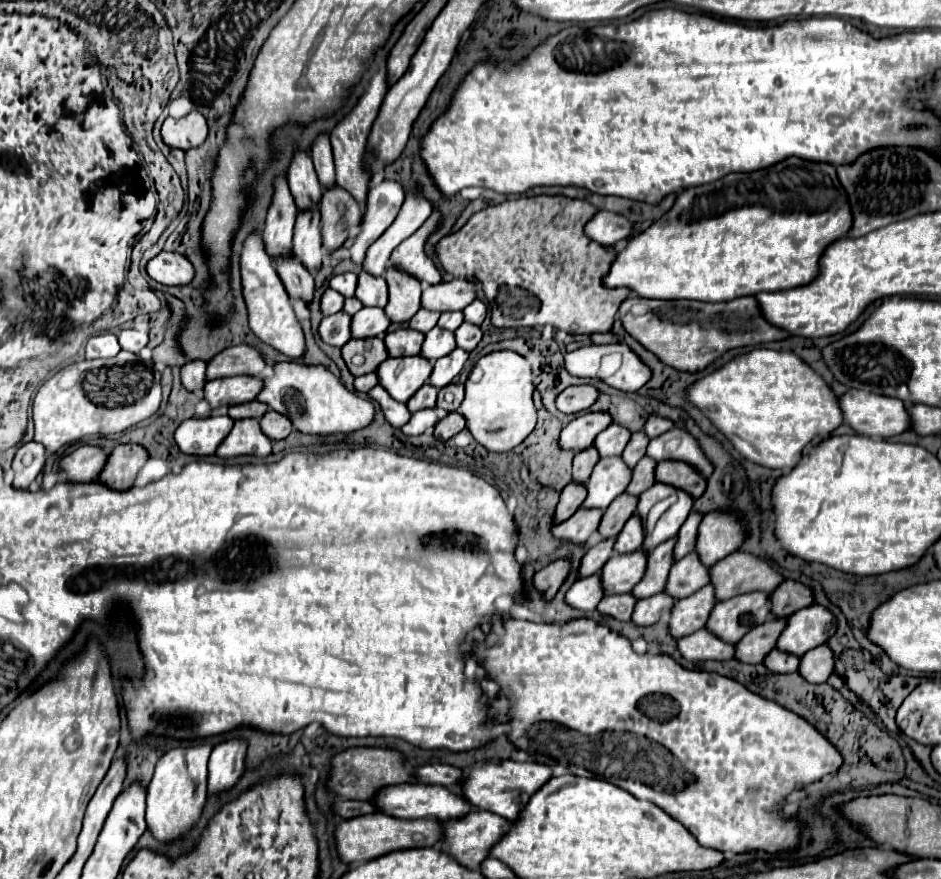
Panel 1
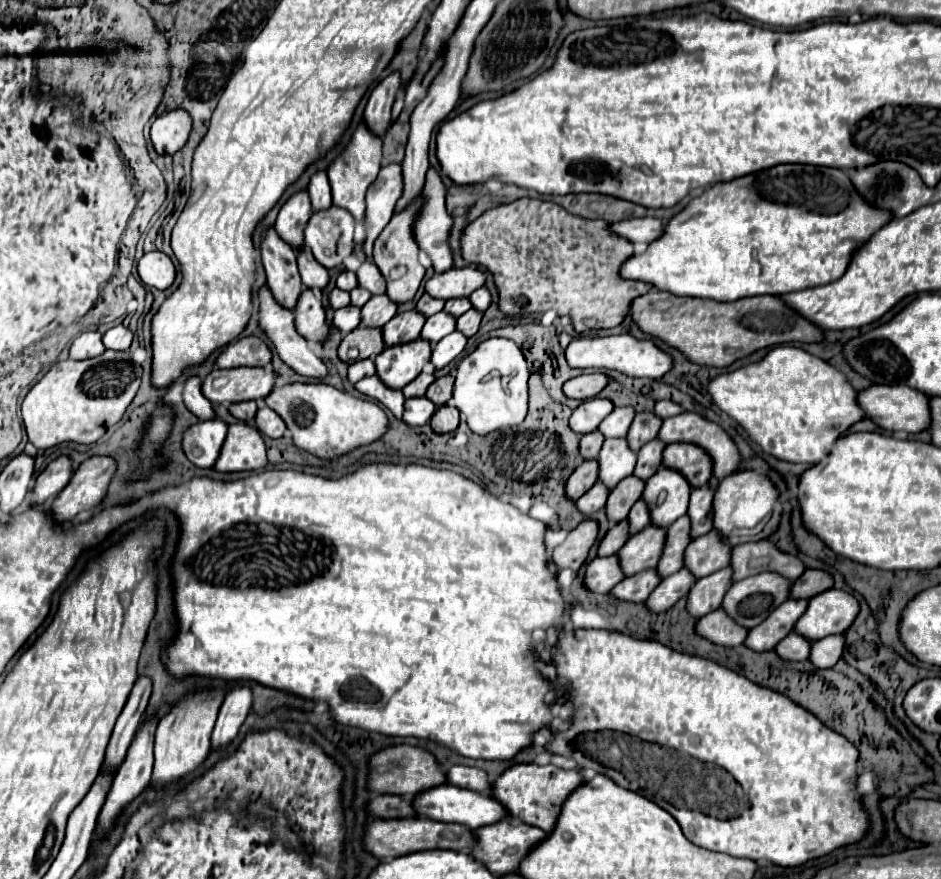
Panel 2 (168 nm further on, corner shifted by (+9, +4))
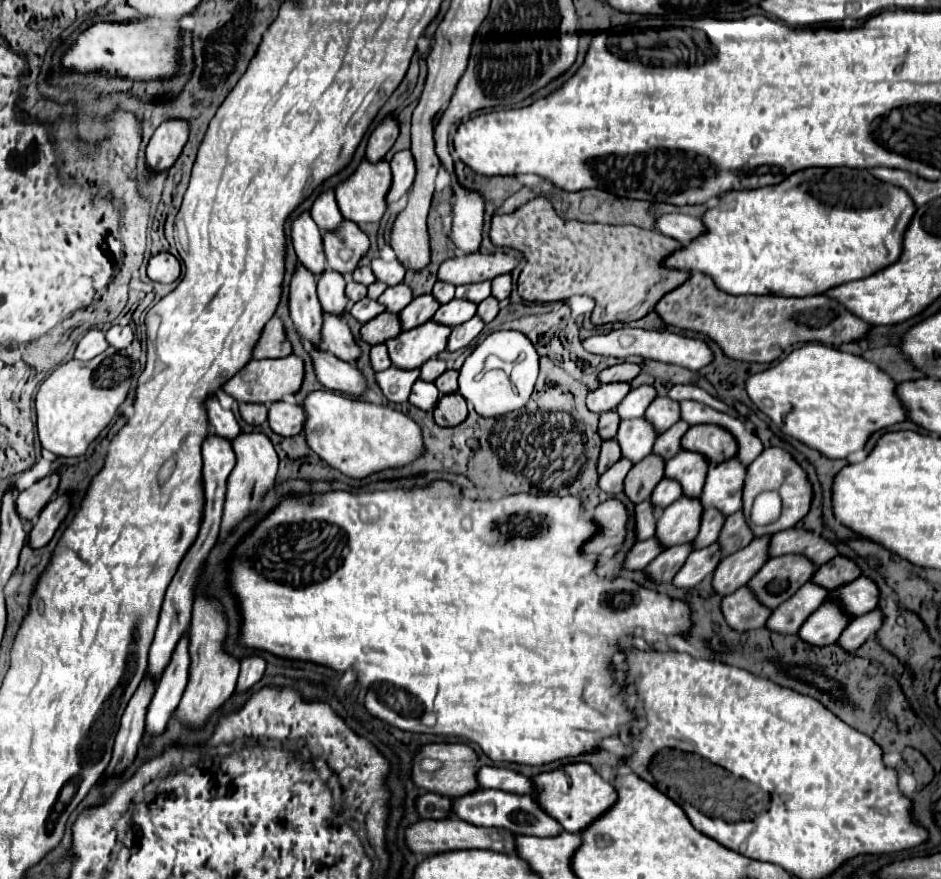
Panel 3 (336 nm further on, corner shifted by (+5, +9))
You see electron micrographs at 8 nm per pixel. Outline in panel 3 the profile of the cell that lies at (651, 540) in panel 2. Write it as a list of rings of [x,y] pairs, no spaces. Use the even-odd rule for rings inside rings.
[[[680,497],[672,505],[668,505],[658,517],[658,525],[656,525],[658,541],[662,541],[666,549],[674,545],[690,543],[698,533],[700,515],[702,515],[700,499]]]

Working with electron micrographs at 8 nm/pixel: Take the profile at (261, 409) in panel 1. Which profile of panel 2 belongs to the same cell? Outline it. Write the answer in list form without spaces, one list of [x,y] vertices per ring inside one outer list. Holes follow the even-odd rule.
[[[240,402],[230,406],[230,414],[240,422],[252,422],[256,416],[256,410],[258,410],[256,402]]]

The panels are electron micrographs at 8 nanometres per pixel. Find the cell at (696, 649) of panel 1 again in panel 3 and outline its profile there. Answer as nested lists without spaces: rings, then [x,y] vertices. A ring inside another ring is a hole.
[[[740,587],[732,595],[722,599],[722,615],[730,629],[734,631],[750,631],[766,625],[770,617],[770,609],[760,605],[748,587]]]

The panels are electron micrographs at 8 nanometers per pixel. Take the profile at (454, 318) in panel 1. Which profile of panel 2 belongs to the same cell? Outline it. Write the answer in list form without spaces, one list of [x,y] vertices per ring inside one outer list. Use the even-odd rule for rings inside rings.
[[[452,298],[452,300],[448,300],[446,302],[446,306],[444,306],[444,310],[446,312],[450,312],[452,316],[460,316],[460,314],[464,314],[464,312],[468,312],[472,308],[472,302],[470,302],[470,298]]]

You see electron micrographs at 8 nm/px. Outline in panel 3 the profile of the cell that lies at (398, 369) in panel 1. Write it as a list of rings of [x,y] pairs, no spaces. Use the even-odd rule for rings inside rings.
[[[428,321],[416,329],[404,331],[392,341],[386,341],[392,365],[402,369],[418,369],[428,359],[446,349],[450,327]]]

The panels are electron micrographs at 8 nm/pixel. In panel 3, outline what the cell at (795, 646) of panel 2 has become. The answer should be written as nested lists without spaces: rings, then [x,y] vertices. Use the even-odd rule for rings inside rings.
[[[830,601],[820,605],[800,627],[802,641],[808,641],[816,647],[826,647],[836,643],[842,629],[848,625],[848,617],[842,613],[842,609]]]

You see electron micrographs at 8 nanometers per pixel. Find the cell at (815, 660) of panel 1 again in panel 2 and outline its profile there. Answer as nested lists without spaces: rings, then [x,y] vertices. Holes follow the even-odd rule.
[[[834,634],[834,636],[828,636],[828,638],[816,640],[814,646],[812,646],[812,652],[810,652],[814,666],[832,668],[842,658],[844,644],[846,644],[844,634]]]

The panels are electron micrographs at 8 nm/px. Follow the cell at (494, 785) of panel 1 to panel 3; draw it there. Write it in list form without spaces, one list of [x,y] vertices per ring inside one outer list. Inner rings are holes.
[[[566,763],[552,771],[544,771],[532,777],[532,785],[532,797],[534,801],[538,801],[540,809],[554,817],[562,825],[562,829],[570,833],[580,833],[580,829],[584,829],[586,825],[590,825],[590,821],[600,817],[616,799],[614,787],[608,781],[604,781],[598,773],[594,773],[594,769],[588,763]]]

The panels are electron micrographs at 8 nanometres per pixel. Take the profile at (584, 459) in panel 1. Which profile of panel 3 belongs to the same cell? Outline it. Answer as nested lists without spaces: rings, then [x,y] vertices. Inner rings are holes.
[[[608,411],[608,413],[602,413],[602,415],[600,415],[598,435],[602,437],[602,441],[614,439],[614,435],[616,435],[616,431],[618,431],[618,423],[620,423],[620,417],[618,417],[616,411]]]

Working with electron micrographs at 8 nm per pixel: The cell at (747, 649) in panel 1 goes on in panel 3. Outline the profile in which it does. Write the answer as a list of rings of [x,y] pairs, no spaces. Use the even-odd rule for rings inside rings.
[[[802,585],[794,597],[786,599],[780,607],[772,611],[770,619],[766,621],[766,627],[774,629],[776,633],[798,633],[800,625],[808,619],[808,615],[824,603],[826,595],[828,591],[820,585]]]

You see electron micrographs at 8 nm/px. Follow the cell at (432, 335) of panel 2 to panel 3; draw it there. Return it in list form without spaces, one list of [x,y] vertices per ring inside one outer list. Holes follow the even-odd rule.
[[[452,299],[446,305],[440,305],[440,309],[434,313],[434,321],[440,325],[456,327],[462,325],[464,321],[472,319],[476,315],[476,305],[472,301],[462,301],[462,299]]]

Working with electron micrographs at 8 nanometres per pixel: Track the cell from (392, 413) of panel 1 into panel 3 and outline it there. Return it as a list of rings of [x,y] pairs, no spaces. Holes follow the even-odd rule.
[[[394,365],[388,367],[386,371],[376,373],[376,383],[380,385],[384,397],[392,403],[406,403],[416,379],[418,379],[418,369],[404,371]]]

